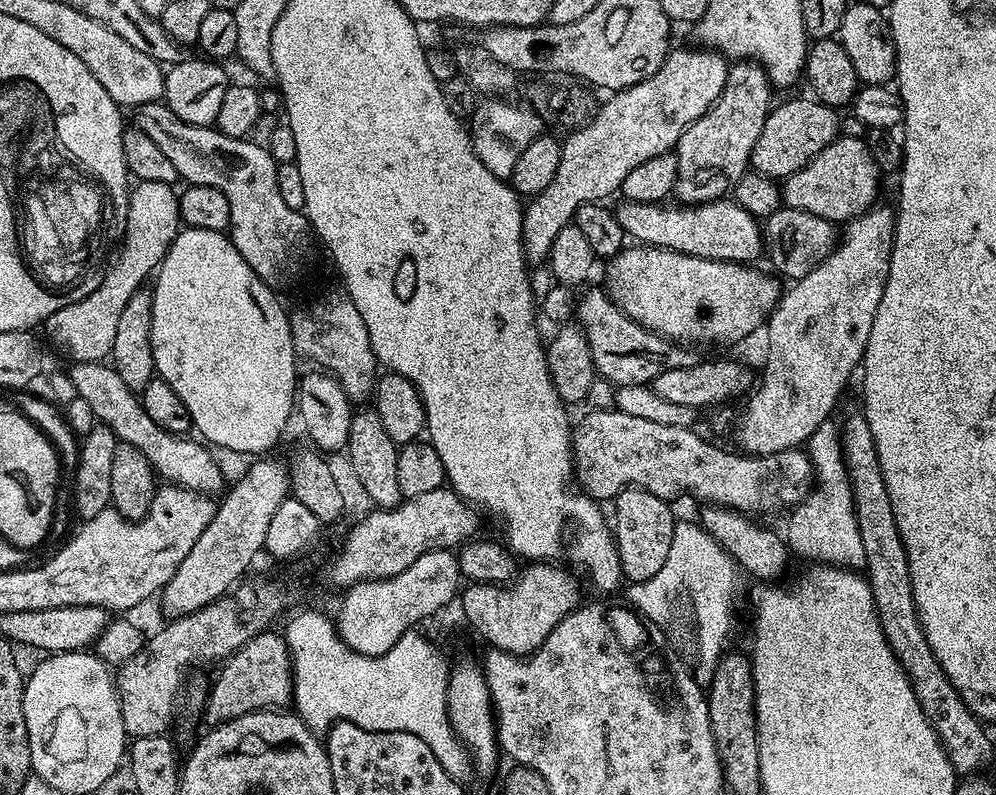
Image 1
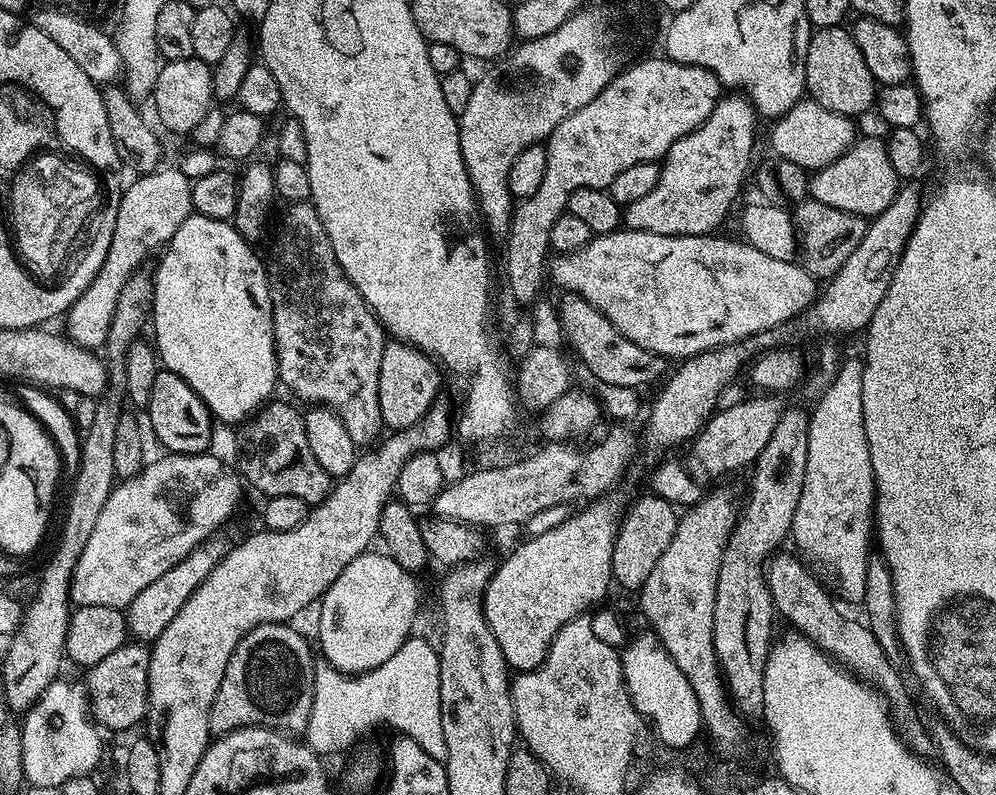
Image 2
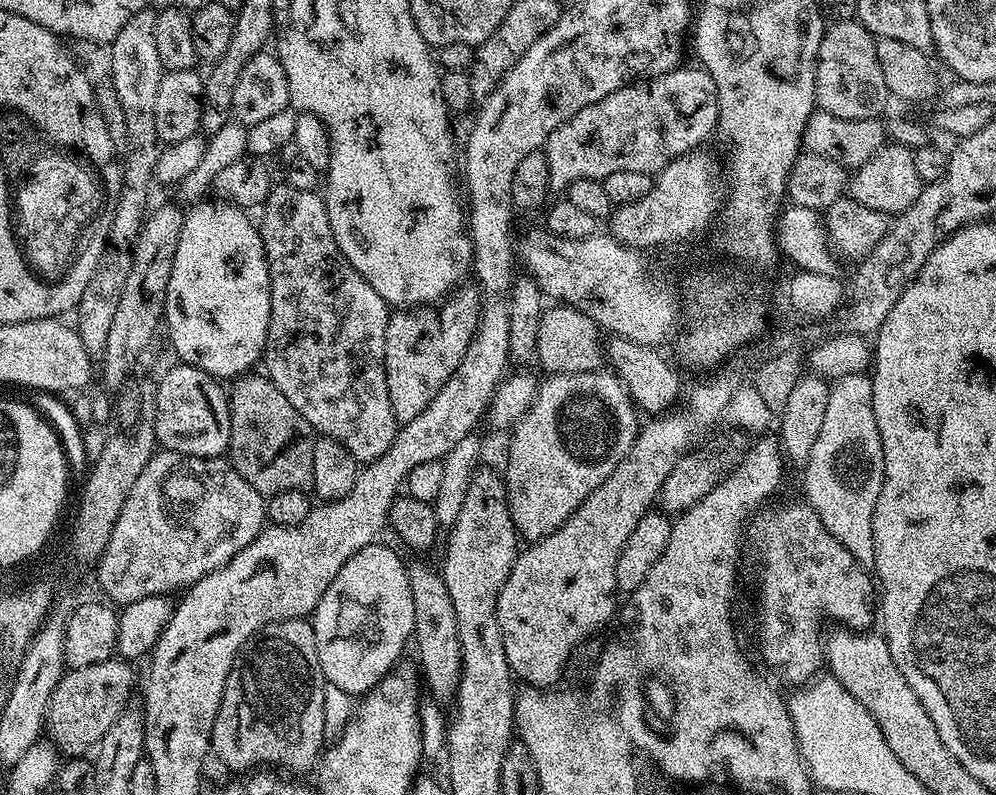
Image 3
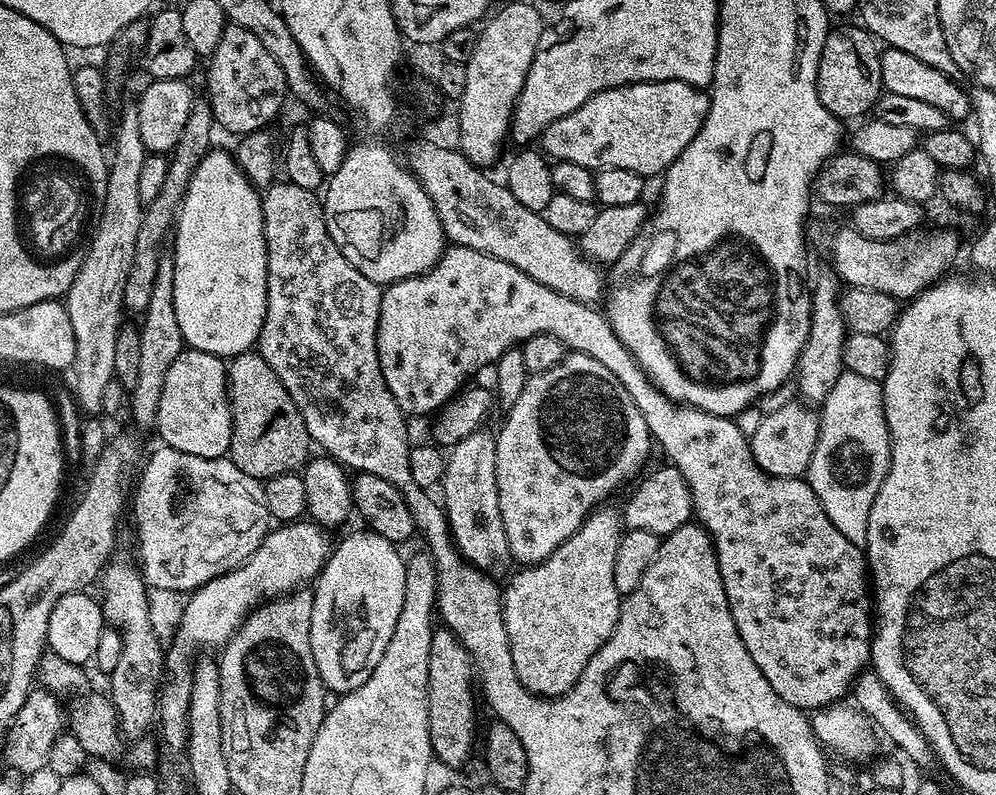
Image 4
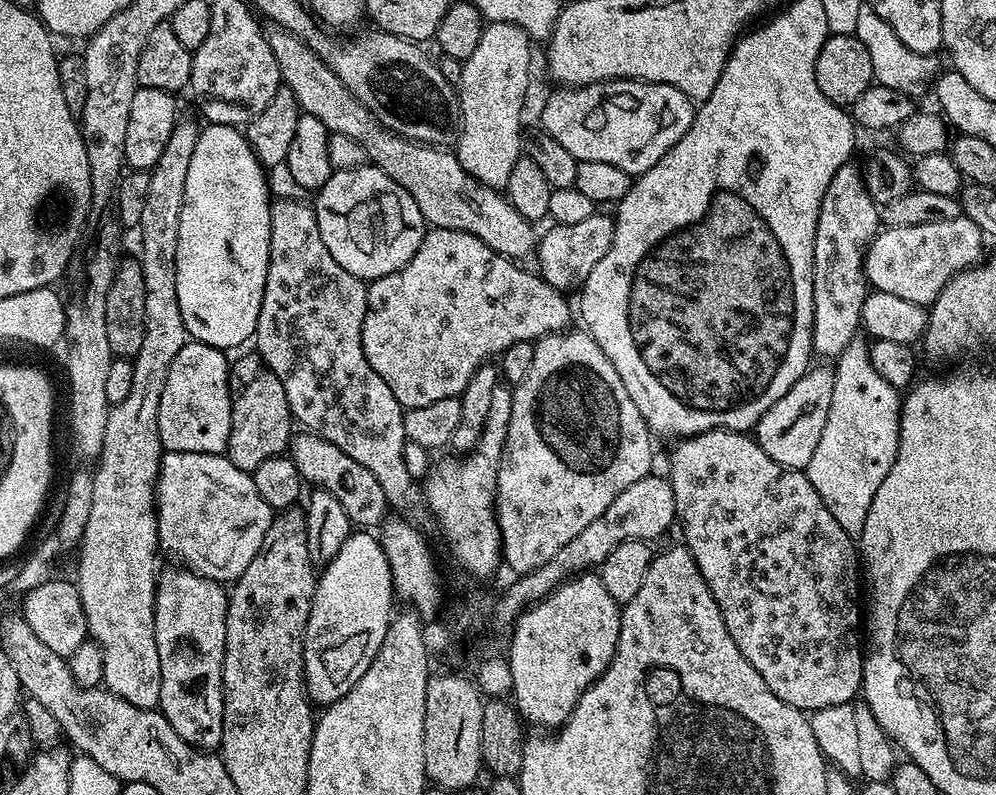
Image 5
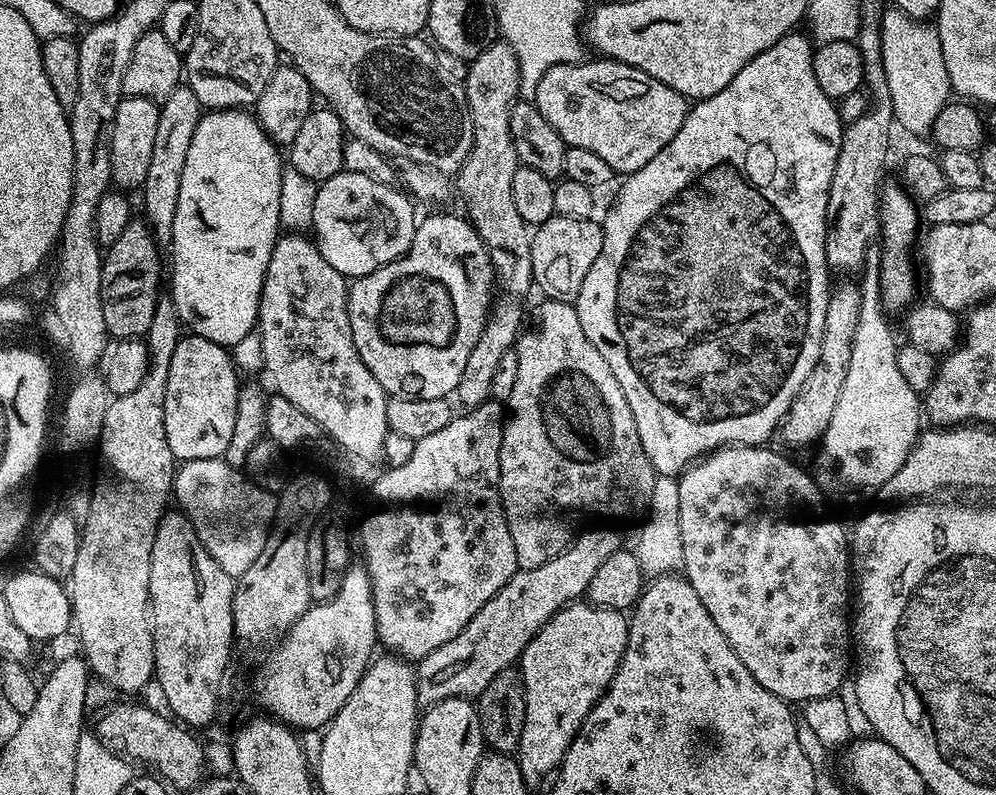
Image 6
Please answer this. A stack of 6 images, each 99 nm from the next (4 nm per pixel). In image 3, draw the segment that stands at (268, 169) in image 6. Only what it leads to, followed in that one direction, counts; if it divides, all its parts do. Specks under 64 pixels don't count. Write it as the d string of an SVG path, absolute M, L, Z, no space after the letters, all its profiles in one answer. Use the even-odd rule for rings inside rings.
M205 199L184 217L182 238L178 238L178 254L174 254L174 270L170 270L170 286L164 303L163 323L172 339L179 359L190 366L206 370L217 378L237 378L257 367L264 351L270 326L270 274L268 253L260 237L259 227L247 211L223 199Z

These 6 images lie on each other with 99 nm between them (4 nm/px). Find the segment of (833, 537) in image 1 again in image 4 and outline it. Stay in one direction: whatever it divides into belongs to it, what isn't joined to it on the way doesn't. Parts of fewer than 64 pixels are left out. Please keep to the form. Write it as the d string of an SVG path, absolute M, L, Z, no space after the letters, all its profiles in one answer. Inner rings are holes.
M843 371L834 382L834 390L824 399L820 413L820 433L814 454L810 458L810 466L806 473L808 484L818 494L818 502L822 502L822 510L850 538L850 542L866 545L866 526L870 526L870 506L874 506L874 498L878 498L878 490L888 473L892 457L892 439L886 426L886 410L884 409L884 389L881 381L862 378L862 374Z

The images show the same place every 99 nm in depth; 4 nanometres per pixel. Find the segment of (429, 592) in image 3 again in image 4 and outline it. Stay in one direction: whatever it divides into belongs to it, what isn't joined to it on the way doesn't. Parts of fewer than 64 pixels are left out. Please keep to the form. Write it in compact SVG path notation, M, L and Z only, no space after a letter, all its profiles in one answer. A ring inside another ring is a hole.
M443 626L437 627L435 631L433 631L432 637L430 638L430 656L429 656L429 674L428 674L429 736L430 736L430 742L432 743L433 757L435 757L435 759L439 762L441 760L441 762L444 763L445 766L448 768L456 768L459 766L459 764L466 763L468 760L468 755L470 755L472 752L472 743L474 743L476 740L476 698L478 702L477 693L474 691L474 669L472 667L472 659L470 658L470 654L468 653L468 651L466 650L466 646L462 646L462 642L459 640L459 638L457 638L457 636L455 636L455 634L452 633L452 631L449 628Z

